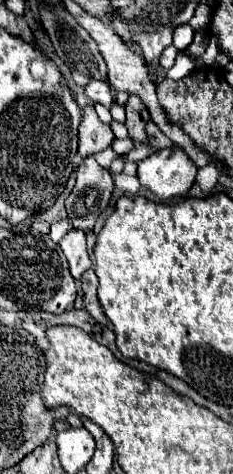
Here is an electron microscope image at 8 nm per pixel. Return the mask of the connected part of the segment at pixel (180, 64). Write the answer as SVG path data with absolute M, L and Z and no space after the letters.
M179 51L173 67L166 71L166 77L175 81L180 80L190 74L194 67L195 61Z

